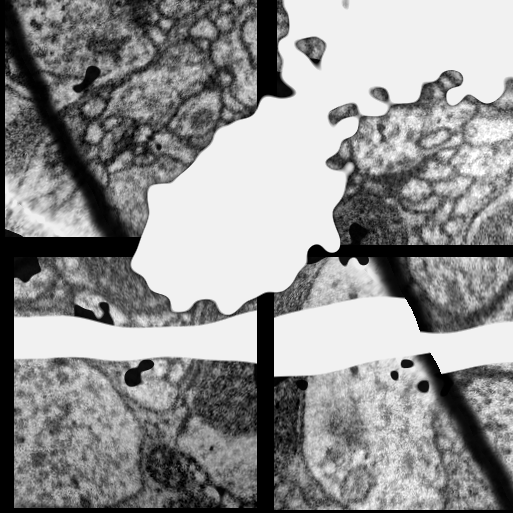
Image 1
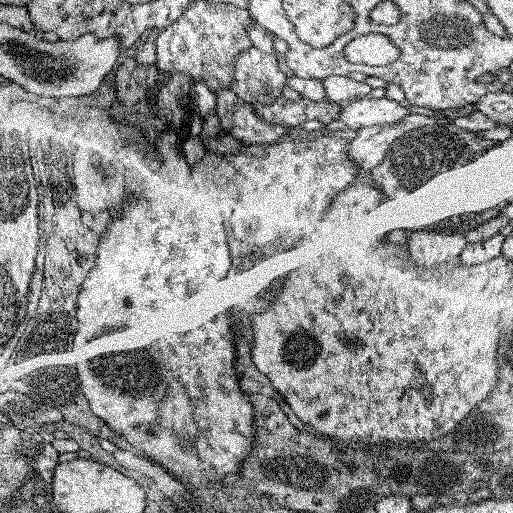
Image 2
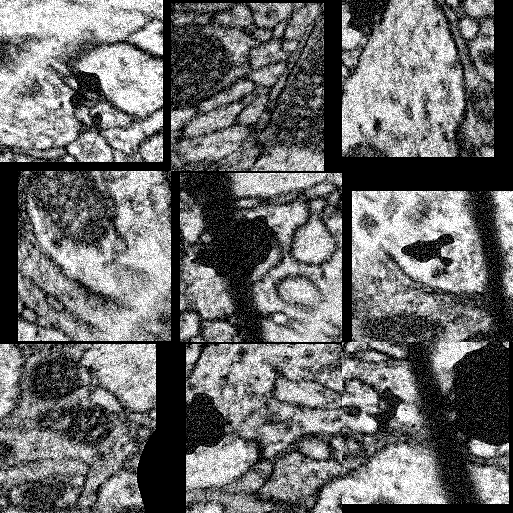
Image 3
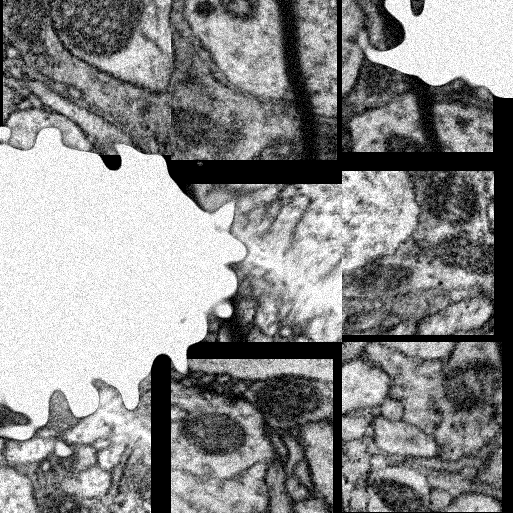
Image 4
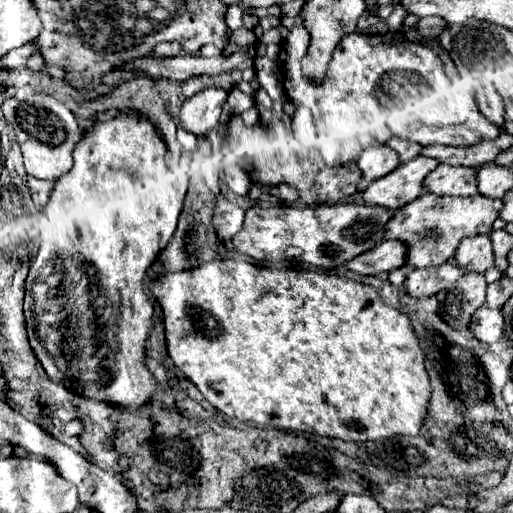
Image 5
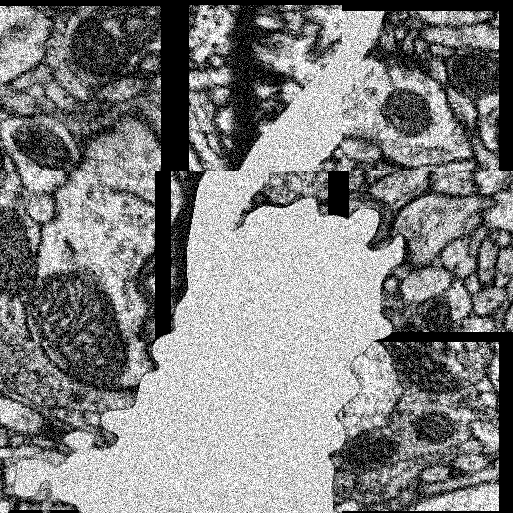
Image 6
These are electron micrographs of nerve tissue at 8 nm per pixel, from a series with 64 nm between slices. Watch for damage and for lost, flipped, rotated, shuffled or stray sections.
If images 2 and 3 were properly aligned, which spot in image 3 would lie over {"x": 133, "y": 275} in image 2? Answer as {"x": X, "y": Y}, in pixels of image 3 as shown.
{"x": 383, "y": 108}

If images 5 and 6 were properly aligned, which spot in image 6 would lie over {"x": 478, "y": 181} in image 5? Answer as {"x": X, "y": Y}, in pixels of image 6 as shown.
{"x": 470, "y": 181}

